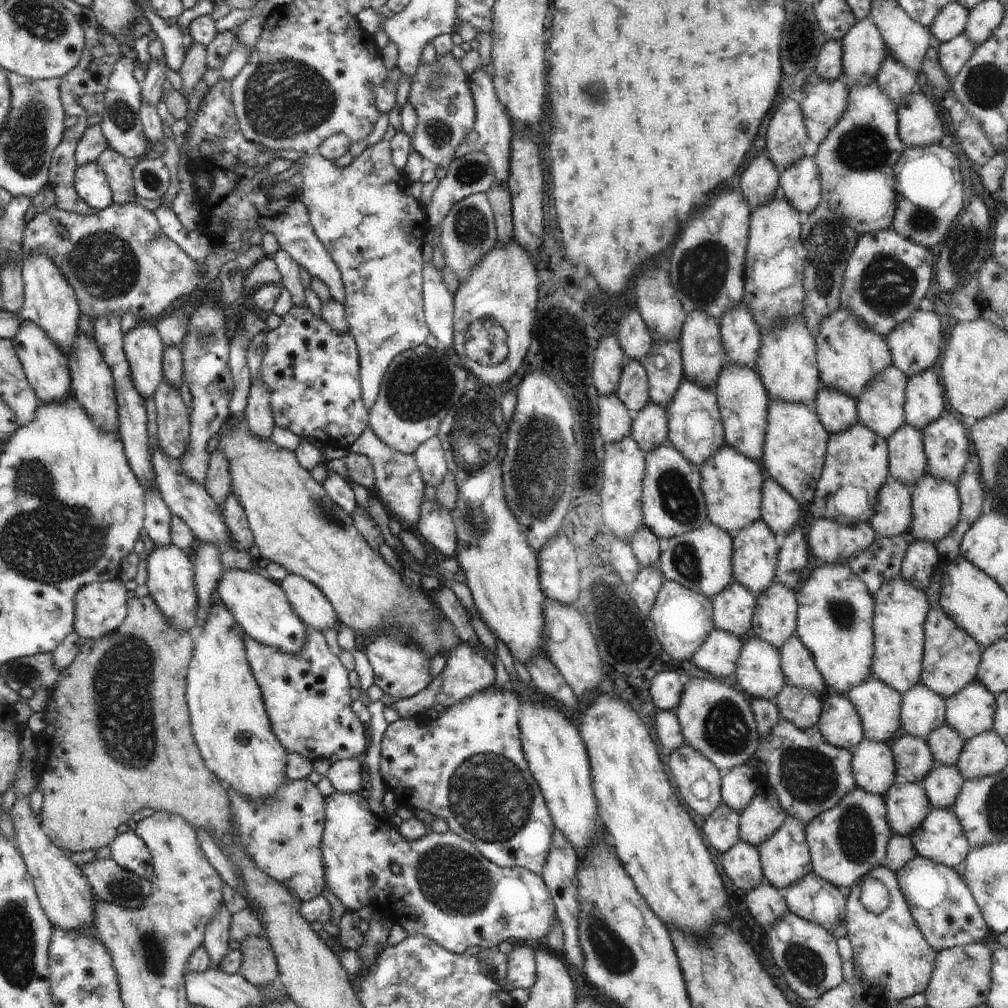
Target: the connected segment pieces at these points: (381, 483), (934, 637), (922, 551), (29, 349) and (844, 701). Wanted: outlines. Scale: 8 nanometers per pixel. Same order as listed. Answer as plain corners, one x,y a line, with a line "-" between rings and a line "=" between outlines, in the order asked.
367,428
348,448
349,452
367,456
375,472
374,493
382,500
396,528
408,529
412,524
417,525
421,502
424,500
425,482
420,476
413,454
404,454
384,444
370,428
=
930,608
930,612
927,612
924,632
924,656
920,683
946,700
977,680
977,670
984,648
967,632
964,632
946,613
942,614
940,608
938,610
=
928,541
912,542
901,564
901,576
924,591
930,584
930,578
940,562
935,544
=
26,320
25,323
18,325
14,330
12,340
14,352
21,362
26,378
40,402
49,403
72,394
69,360
63,354
61,348
56,346
56,343
53,343
45,335
43,328
38,327
32,321
=
835,693
823,697
818,726
820,734
828,744
848,749
864,739
862,723
856,707
845,695

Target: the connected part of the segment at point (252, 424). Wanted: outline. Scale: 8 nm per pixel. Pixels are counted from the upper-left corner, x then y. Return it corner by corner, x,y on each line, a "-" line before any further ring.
257,377
251,383
247,405
243,412
249,431
258,438
268,440
271,437
275,422
273,421
269,392
264,381

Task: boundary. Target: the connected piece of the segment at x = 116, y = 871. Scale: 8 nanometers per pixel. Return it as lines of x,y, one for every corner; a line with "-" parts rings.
112,859
93,860
78,866
90,883
93,896
125,909
139,909
152,894
153,886
130,871
120,868

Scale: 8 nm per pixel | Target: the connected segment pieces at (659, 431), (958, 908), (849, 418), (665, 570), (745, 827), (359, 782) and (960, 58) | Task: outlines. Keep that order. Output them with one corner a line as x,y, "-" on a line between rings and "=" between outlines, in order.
649,403
632,414
630,437
643,450
644,454
668,442
667,412
656,403
=
917,854
896,874
916,926
936,952
980,943
988,936
989,926
959,870
=
822,386
810,408
830,435
844,432
859,422
857,402
839,389
=
710,522
692,532
660,539
659,549
659,569
664,580
674,581
692,592
700,593
710,602
733,581
733,540
727,532
=
767,783
757,788
756,796
740,814
739,838
756,848
779,830
787,816
775,790
=
340,759
331,764
327,777
338,792
365,793
362,769
357,759
=
963,34
940,45
937,49
939,65
951,81
975,50
976,47

